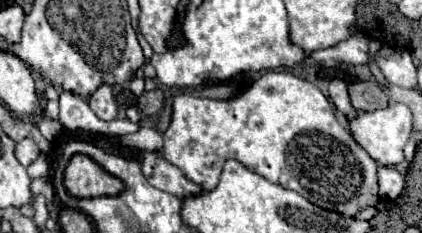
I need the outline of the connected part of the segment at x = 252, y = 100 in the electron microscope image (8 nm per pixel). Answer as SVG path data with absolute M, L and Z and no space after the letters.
M266 71L258 81L252 83L248 91L226 101L178 95L174 99L172 123L164 133L162 155L180 167L190 181L198 183L206 191L216 187L226 159L238 159L254 173L266 177L270 183L296 191L312 205L346 217L354 217L362 209L378 203L376 161L350 137L346 127L338 121L328 97L322 95L322 91L312 83L288 71Z

